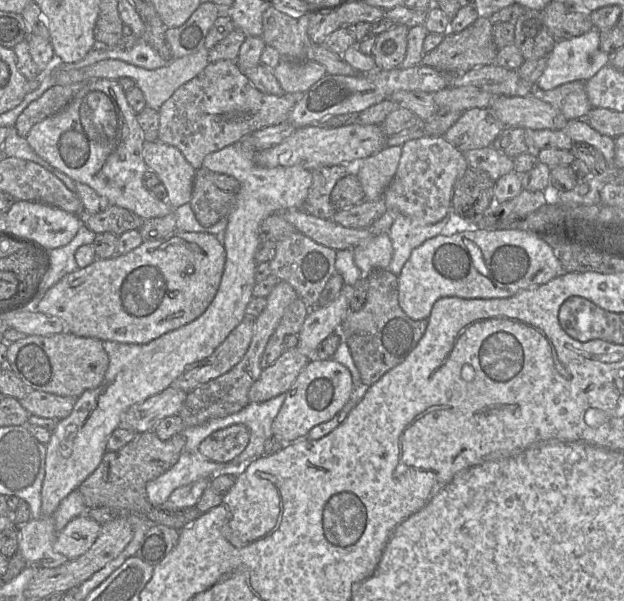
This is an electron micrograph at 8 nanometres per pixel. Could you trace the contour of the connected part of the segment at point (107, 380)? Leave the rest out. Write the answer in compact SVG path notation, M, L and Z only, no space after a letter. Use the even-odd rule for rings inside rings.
M238 141L221 150L207 154L202 163L204 168L231 176L240 184L240 188L235 194L235 207L227 217L228 223L224 231L223 246L226 252L224 272L211 304L197 319L148 343L104 342L109 357L109 366L103 382L97 388L83 392L76 399L71 414L59 420L57 427L51 433L50 441L46 446L45 477L41 489L41 516L39 519L32 518L19 527L18 552L29 566L56 568L69 561L65 555L55 552L53 549L57 537L53 514L60 502L72 491L77 490L80 484L99 466L107 451L108 438L120 426L123 413L134 404L141 403L168 388L191 364L209 357L245 318L246 307L253 298L252 292L256 284L255 270L258 263L255 254L262 244L259 239L259 227L268 216L287 209L302 209L312 183L311 170L303 166L265 168L256 165L254 162L256 152L256 150L247 149L241 141Z

